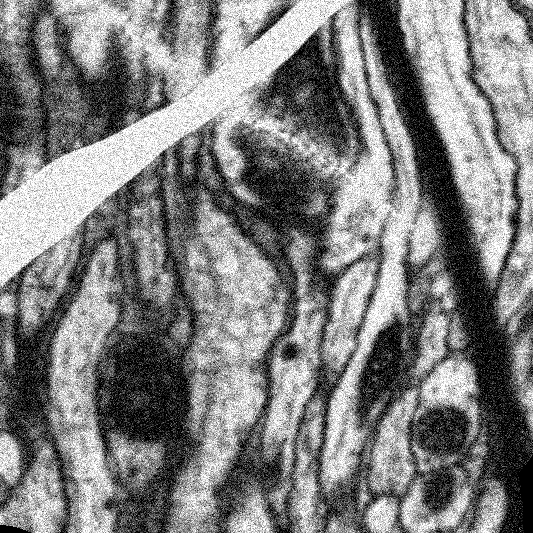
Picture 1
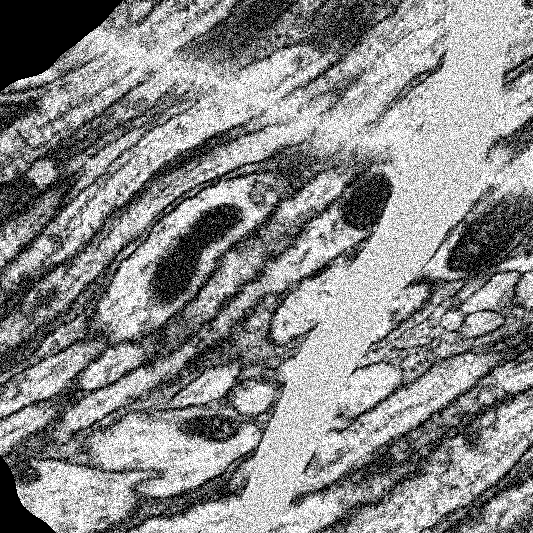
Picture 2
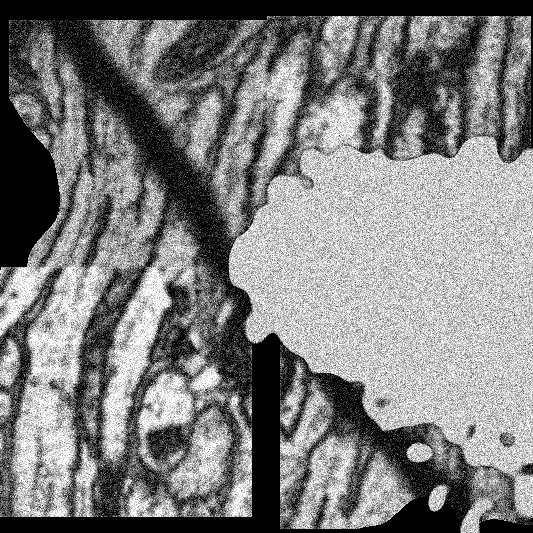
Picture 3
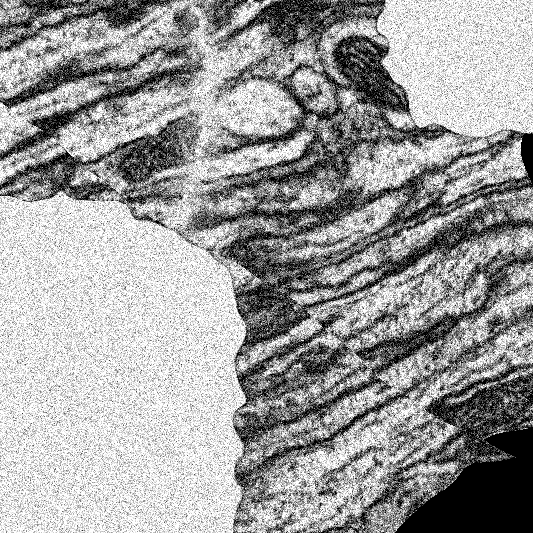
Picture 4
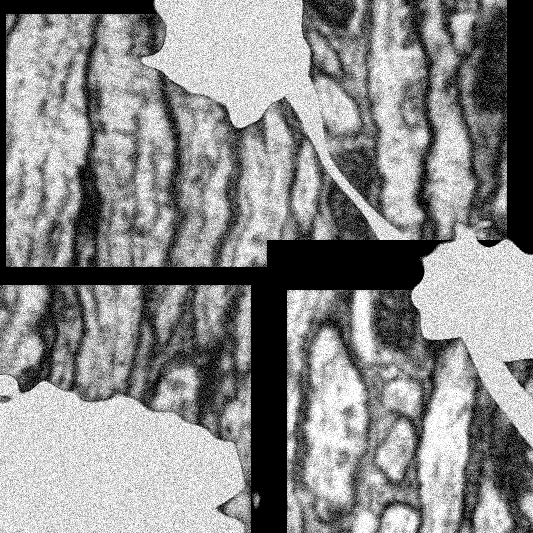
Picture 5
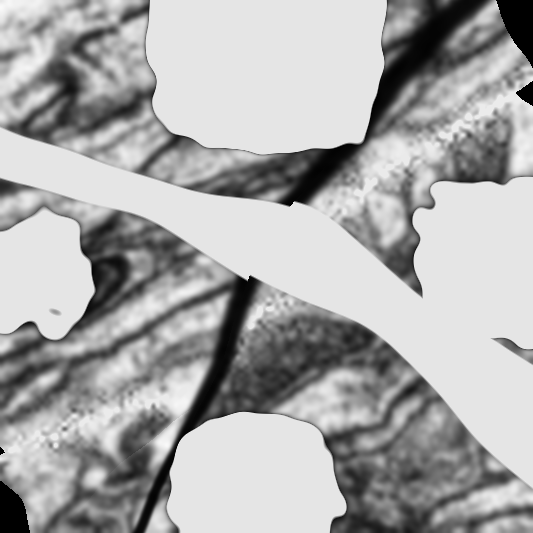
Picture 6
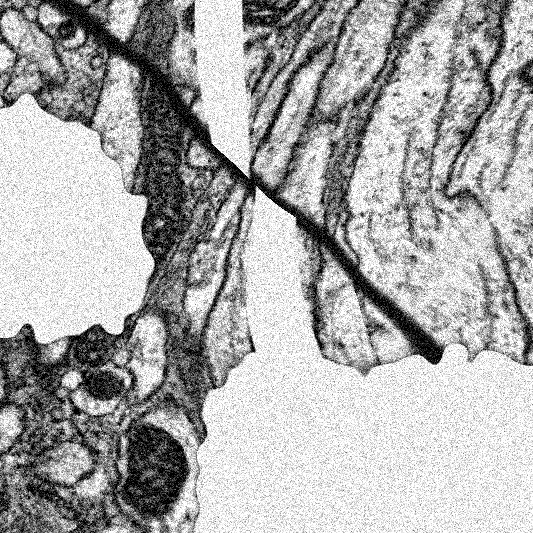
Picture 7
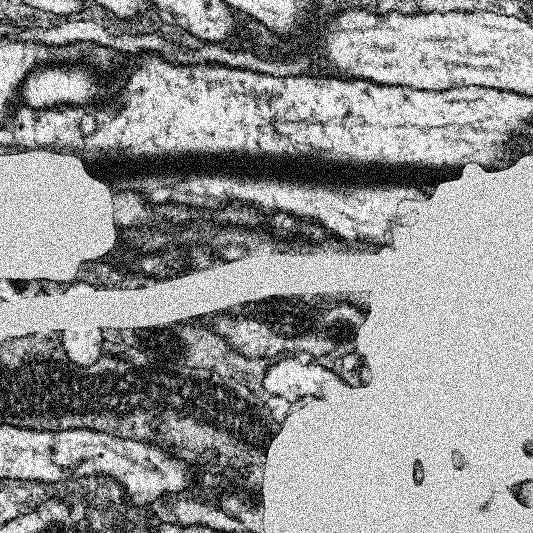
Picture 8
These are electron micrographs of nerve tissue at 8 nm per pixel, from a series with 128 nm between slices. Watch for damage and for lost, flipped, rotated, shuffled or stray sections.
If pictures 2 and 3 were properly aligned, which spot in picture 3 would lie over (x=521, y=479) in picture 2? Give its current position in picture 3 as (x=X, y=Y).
(x=64, y=266)

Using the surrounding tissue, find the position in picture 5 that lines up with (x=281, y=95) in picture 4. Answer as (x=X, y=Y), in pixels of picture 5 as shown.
(x=340, y=103)

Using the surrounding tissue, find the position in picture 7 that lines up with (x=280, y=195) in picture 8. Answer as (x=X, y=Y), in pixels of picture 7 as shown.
(x=340, y=342)

